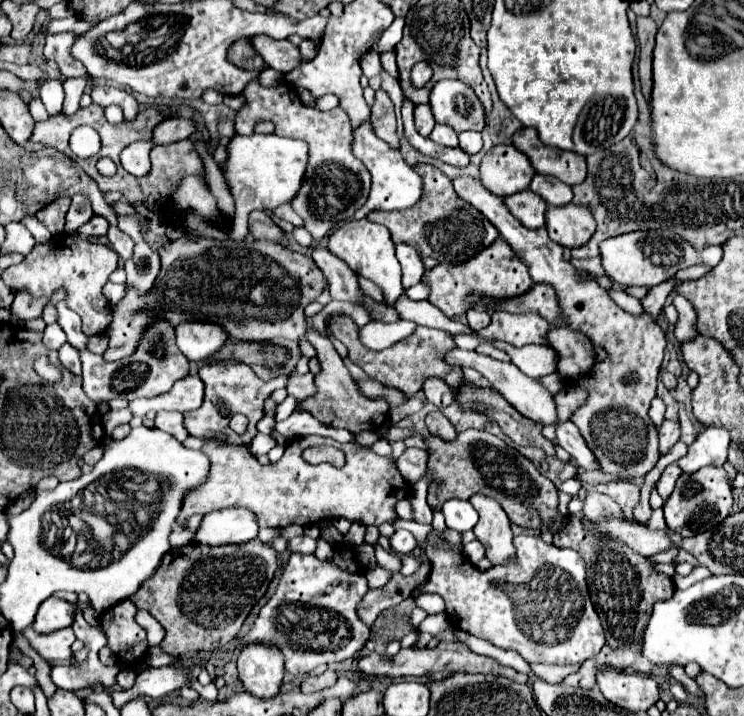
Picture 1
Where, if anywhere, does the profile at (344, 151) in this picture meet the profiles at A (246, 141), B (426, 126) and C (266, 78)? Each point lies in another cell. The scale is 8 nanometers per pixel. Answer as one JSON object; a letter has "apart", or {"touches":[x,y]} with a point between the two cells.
{"A":{"touches":[306,162]},"B":"apart","C":{"touches":[269,86]}}

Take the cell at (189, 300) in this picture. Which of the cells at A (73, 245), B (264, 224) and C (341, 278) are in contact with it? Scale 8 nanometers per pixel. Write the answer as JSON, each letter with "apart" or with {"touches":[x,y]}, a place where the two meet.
{"A":{"touches":[111,321]},"B":{"touches":[271,240]},"C":{"touches":[320,269]}}

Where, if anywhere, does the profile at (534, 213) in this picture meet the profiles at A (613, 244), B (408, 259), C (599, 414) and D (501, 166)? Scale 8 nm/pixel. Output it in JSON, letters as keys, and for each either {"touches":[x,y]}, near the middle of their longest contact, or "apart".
{"A":"apart","B":"apart","C":{"touches":[518,218]},"D":{"touches":[515,192]}}

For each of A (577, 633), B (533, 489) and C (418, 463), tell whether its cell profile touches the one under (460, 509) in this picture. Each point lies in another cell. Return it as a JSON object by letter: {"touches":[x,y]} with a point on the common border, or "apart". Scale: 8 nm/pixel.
{"A":{"touches":[455,530]},"B":{"touches":[453,498]},"C":"apart"}

